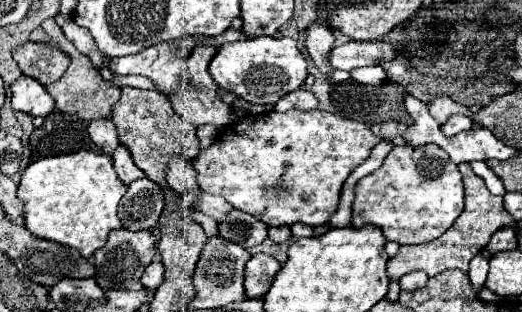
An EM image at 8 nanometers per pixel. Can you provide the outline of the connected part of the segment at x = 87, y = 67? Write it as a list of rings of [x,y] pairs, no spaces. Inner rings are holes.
[[[47,18],[41,28],[47,32],[47,36],[53,36],[53,42],[57,42],[57,46],[61,48],[61,52],[65,52],[69,58],[71,58],[71,64],[67,68],[67,72],[53,84],[47,86],[47,92],[53,96],[57,108],[65,114],[71,114],[71,116],[77,116],[79,120],[99,120],[99,118],[109,118],[111,116],[111,108],[113,104],[119,102],[119,96],[121,96],[121,90],[119,88],[113,88],[101,74],[99,70],[93,66],[93,62],[89,60],[89,56],[81,54],[63,34],[61,26],[53,20],[53,18]]]

